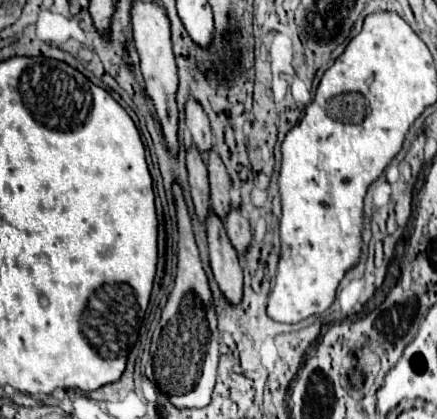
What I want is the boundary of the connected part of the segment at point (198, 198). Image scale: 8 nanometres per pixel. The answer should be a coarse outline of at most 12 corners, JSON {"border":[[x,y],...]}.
{"border":[[195,147],[187,151],[187,173],[195,213],[209,217],[207,167]]}

